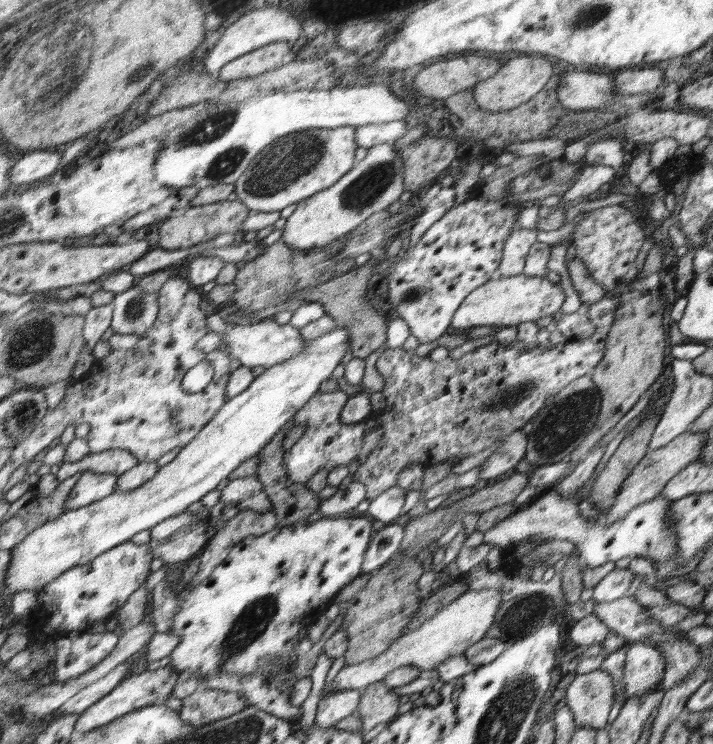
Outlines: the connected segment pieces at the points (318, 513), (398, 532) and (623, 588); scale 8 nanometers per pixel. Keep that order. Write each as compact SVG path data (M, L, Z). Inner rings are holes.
M352 481L345 490L339 489L334 495L328 499L322 499L318 510L314 510L308 516L308 522L316 522L326 517L333 517L348 510L354 510L362 502L366 500L366 487L361 482Z
M397 522L385 524L382 529L373 532L370 544L364 553L362 572L375 573L390 559L399 558L402 538L404 538L404 526Z
M615 568L593 587L592 599L598 602L610 602L626 596L631 589L635 575L632 570Z

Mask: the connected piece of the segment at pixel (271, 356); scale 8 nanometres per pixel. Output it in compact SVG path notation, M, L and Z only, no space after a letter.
M272 318L264 320L234 323L231 329L220 335L213 331L208 331L204 338L200 339L198 348L203 352L212 352L220 346L229 345L231 358L240 360L242 365L249 367L264 366L266 368L274 366L292 358L306 347L306 340L300 336L300 329L289 324L279 325Z

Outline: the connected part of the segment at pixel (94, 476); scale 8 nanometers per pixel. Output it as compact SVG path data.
M84 471L82 479L78 481L70 500L68 500L68 510L78 510L112 496L117 491L118 479L119 475L117 474Z

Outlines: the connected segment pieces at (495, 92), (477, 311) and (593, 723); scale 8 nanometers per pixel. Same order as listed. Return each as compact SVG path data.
M537 53L520 54L518 57L507 60L503 66L500 66L498 73L473 86L472 91L474 91L476 103L482 109L492 113L507 111L524 105L532 97L536 97L542 92L544 86L547 86L547 82L554 76L557 70L554 70L552 64L554 64L553 60L548 60L548 57L544 60Z
M524 273L506 278L495 276L468 294L467 299L459 306L458 312L452 317L452 328L505 327L526 321L537 321L543 316L558 316L564 302L565 293L562 288L544 277L525 276Z
M604 670L576 675L566 690L566 705L572 709L577 727L608 727L608 713L615 702L612 676Z

